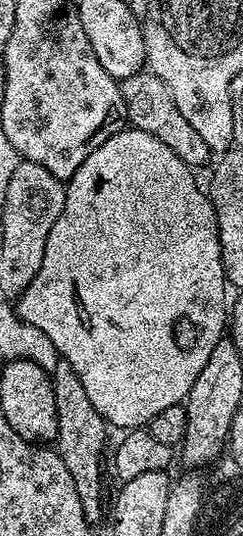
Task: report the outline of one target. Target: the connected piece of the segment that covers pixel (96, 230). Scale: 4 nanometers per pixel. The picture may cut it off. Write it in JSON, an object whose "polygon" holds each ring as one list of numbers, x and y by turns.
{"polygon":[[126,129,107,137,95,153,75,169,75,173,65,183,65,204,63,213,59,213,59,221,51,225,51,233,47,233,47,245,43,249,43,265,39,265,39,273,35,273,35,281,27,285,22,295,16,296,16,318,27,325,35,325,55,345,58,356,71,369,75,369,79,381,83,381,83,389,87,397,91,397,91,405,99,409,110,428,141,429,149,424,155,413,167,409,167,405,181,403,189,395,191,385,195,385,195,377,203,373,203,365,207,365,207,357,211,357,211,349,227,331,227,280,223,261,221,260,221,242,217,232,217,218,213,202,208,194,197,184,194,168,187,166,163,141,151,137,151,133]]}

